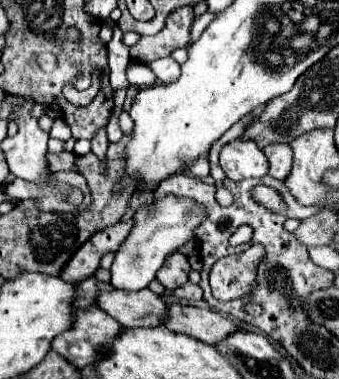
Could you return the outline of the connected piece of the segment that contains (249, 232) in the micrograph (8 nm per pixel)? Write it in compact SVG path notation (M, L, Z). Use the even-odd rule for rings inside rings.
M241 225L231 237L229 237L229 243L235 247L235 245L243 245L247 241L251 241L253 235L253 229L249 229L249 225Z

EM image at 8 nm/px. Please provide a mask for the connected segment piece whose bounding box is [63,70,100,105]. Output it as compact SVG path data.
M94 70L92 74L92 82L89 88L85 89L85 91L77 91L77 89L69 83L69 85L63 87L63 95L64 97L67 97L71 103L75 103L75 105L89 105L99 90L100 72Z

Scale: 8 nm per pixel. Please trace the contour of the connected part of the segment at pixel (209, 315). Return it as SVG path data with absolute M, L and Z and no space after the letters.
M169 305L165 327L209 345L217 345L223 341L223 337L229 337L229 333L239 331L239 325L233 323L227 315L213 309L199 309L189 305Z

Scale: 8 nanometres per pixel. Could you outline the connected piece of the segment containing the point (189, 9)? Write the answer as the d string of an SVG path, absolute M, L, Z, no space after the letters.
M183 5L175 9L165 23L165 29L153 37L141 37L137 45L131 47L131 59L149 63L159 57L169 55L177 47L187 47L191 43L191 25L195 21L193 5Z

